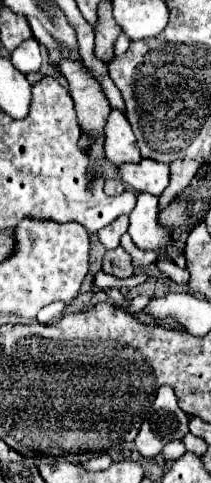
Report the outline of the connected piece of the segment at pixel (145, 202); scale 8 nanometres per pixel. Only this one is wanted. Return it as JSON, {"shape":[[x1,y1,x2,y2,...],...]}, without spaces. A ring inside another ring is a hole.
{"shape":[[145,192,137,194,137,204,133,214,129,214,129,222,129,234,139,248,155,250,157,258,169,258,177,266,185,268,185,256,177,250,171,232,161,228,157,222,157,196]]}

